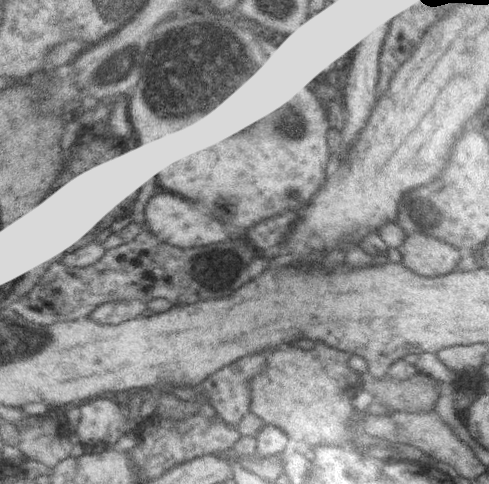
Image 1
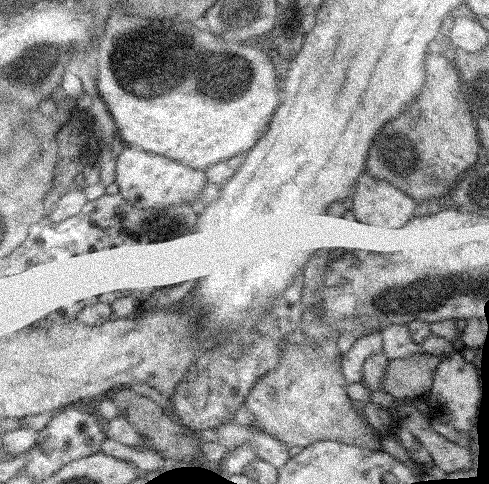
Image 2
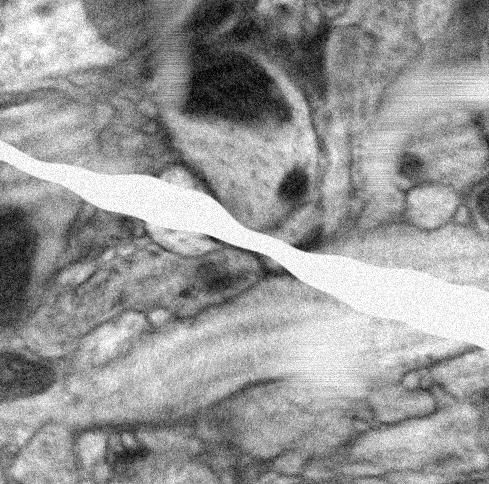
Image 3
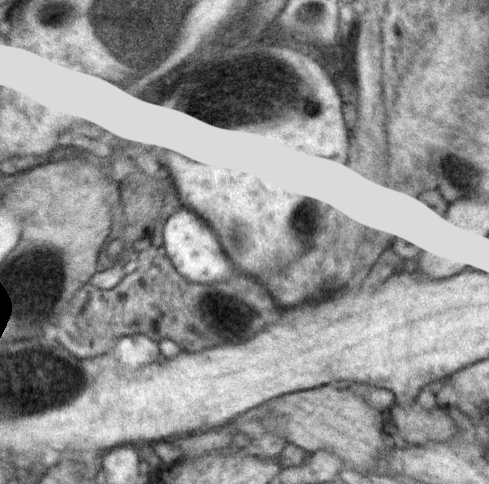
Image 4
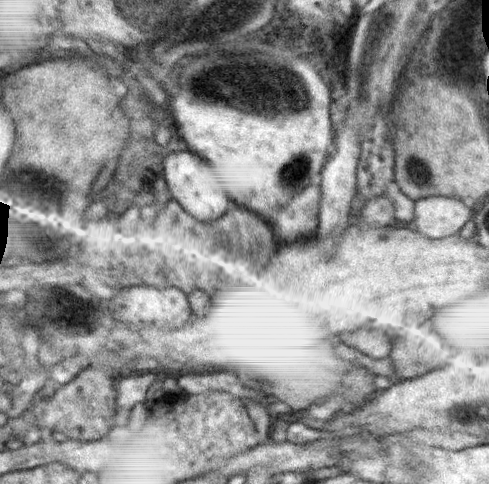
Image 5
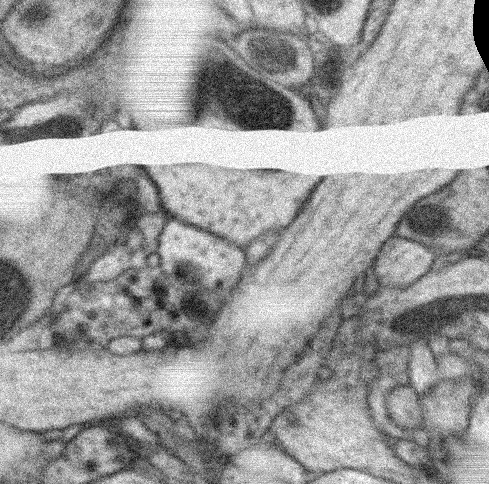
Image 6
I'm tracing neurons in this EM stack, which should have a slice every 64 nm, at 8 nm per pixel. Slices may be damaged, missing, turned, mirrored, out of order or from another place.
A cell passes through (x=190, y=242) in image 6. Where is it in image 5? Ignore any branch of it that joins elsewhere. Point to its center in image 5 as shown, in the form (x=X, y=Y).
(x=190, y=178)

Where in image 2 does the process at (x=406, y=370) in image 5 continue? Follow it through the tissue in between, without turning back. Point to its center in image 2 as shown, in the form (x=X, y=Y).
(x=409, y=378)

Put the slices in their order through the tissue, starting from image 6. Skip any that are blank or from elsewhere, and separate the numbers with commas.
6, 2, 1, 4, 3, 5

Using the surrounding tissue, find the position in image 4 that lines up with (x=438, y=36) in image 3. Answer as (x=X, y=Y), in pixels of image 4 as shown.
(x=454, y=24)

